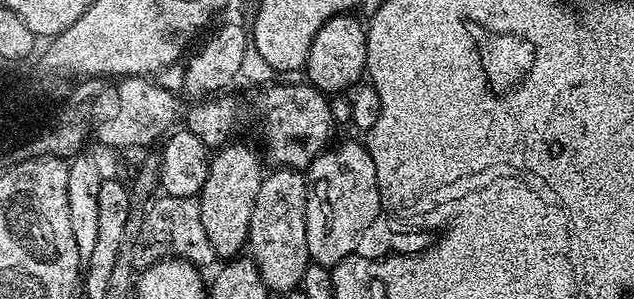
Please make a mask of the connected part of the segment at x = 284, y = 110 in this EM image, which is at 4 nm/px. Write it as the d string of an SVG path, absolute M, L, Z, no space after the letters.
M303 84L303 86L278 85L271 85L267 89L271 90L262 98L262 138L266 141L267 154L265 157L267 159L270 157L275 162L273 164L275 167L305 171L314 162L314 157L331 145L330 137L336 133L330 103L327 95L315 90L309 84Z

